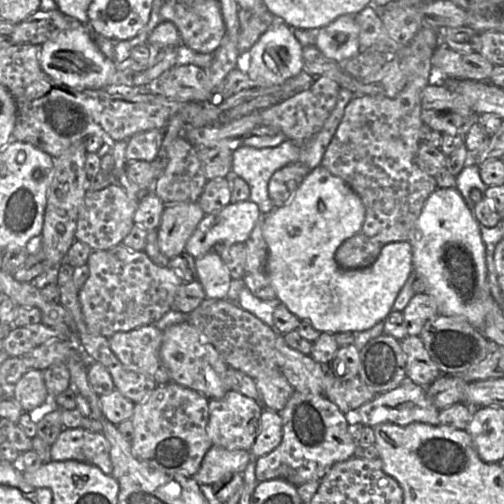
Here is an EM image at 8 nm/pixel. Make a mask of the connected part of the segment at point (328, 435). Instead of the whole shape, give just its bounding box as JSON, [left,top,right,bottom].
[254,391,357,487]

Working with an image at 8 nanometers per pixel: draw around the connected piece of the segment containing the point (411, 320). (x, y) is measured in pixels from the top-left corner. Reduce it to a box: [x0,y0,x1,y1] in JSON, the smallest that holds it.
[402,293,439,336]

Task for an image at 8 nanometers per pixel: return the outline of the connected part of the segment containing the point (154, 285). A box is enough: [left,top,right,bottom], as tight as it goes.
[78,244,183,338]

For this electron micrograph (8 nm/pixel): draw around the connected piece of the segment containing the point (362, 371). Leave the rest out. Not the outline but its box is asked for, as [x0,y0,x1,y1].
[358,334,407,395]

